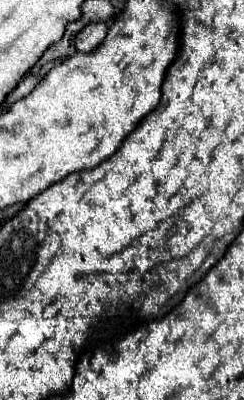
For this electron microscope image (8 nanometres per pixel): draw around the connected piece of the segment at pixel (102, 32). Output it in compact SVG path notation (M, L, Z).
M89 23L77 37L75 37L75 47L81 53L91 53L101 45L101 41L107 35L107 25L105 23Z

